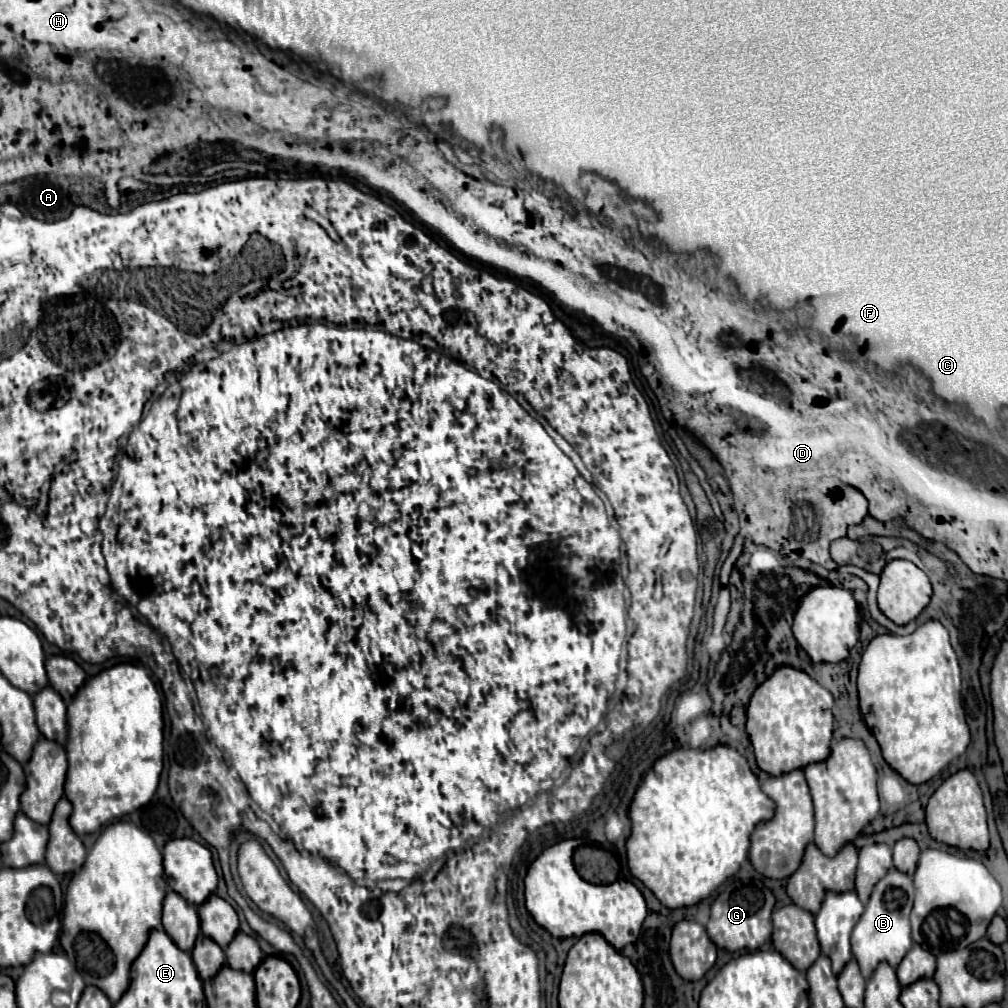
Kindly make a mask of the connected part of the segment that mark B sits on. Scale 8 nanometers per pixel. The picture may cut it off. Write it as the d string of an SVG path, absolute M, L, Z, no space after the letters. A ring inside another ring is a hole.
M891 867L889 873L875 885L871 899L851 933L851 951L865 979L873 975L881 961L887 961L891 967L897 967L897 963L901 963L901 959L911 949L913 945L909 921L911 907L913 907L913 879Z

